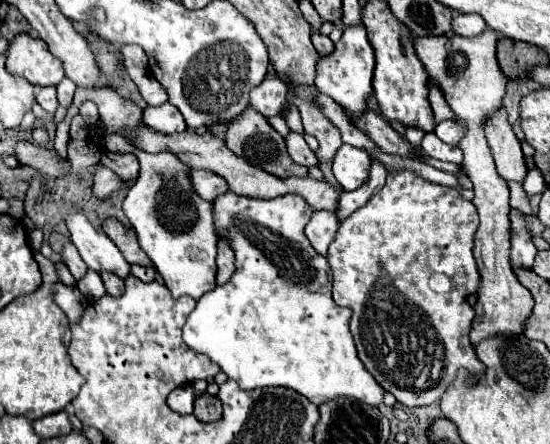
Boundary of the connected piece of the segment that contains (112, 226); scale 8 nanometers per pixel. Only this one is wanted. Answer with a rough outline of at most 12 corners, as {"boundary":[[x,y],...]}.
{"boundary":[[116,217],[102,223],[102,231],[116,243],[128,263],[152,265],[140,249],[132,227]]}

